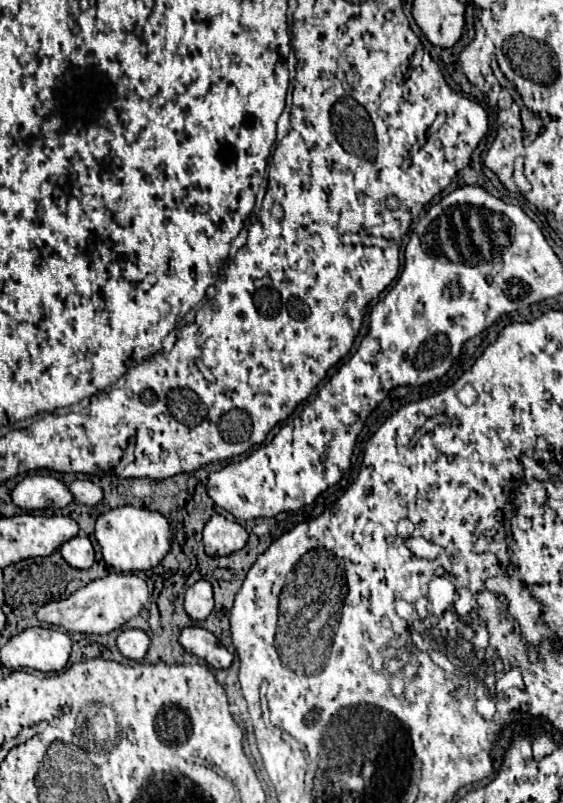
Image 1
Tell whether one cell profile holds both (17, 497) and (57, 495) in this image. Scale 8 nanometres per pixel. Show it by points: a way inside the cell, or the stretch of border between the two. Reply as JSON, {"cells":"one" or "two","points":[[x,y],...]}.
{"cells":"one","points":[[37,488]]}

